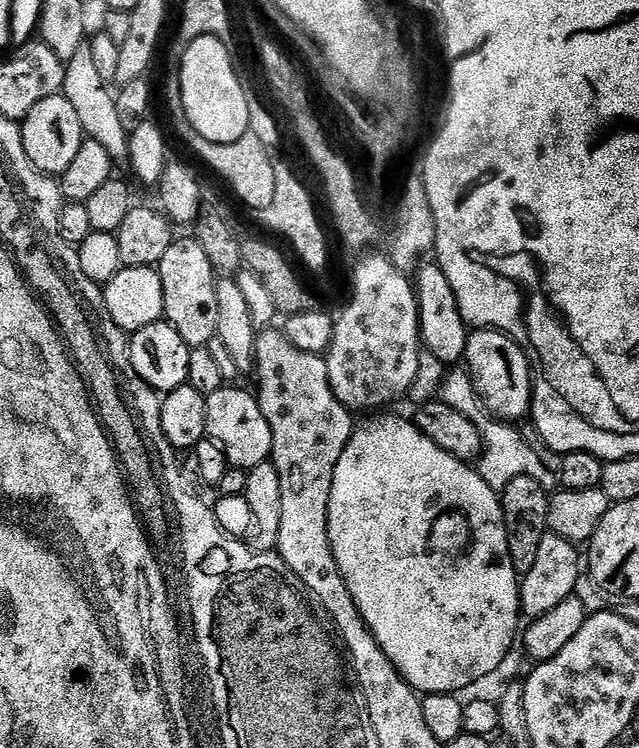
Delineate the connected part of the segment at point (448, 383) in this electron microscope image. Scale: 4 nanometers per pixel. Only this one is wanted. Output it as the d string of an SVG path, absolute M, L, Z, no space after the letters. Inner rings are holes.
M452 370L444 377L444 386L440 390L439 399L443 403L448 404L454 410L458 410L458 414L466 414L466 418L470 418L470 422L474 422L478 426L478 430L484 439L484 455L478 461L478 471L480 477L486 482L486 486L493 488L497 494L502 494L506 490L506 486L510 486L510 482L514 482L514 478L534 478L534 482L538 482L538 486L542 486L550 494L555 493L561 487L560 477L555 471L548 469L548 464L524 441L524 436L519 432L519 427L513 426L511 423L489 418L486 415L486 409L480 395L476 393L476 385L472 382L472 377L467 371L456 372L460 370Z

